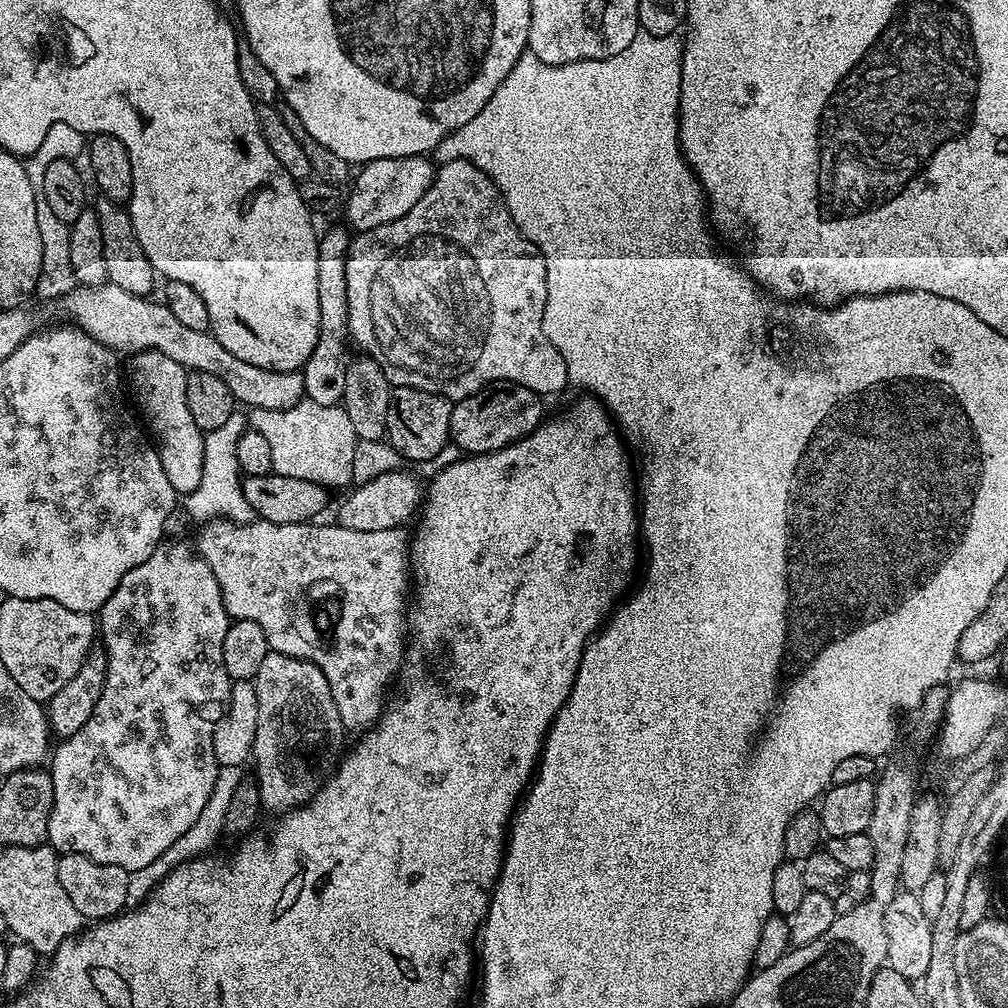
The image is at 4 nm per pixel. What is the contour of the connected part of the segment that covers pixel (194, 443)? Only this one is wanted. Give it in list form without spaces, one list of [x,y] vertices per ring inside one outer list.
[[[138,352],[129,355],[126,360],[126,380],[131,395],[133,392],[144,407],[144,416],[149,424],[147,427],[150,432],[152,427],[151,435],[162,468],[166,470],[166,478],[170,478],[170,486],[174,486],[178,494],[190,493],[198,482],[202,482],[204,461],[204,433],[190,415],[190,406],[186,406],[187,377],[185,368],[161,352]]]

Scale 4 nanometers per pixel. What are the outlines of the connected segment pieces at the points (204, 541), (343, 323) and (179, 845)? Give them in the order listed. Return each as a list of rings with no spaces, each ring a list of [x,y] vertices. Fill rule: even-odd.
[[[253,518],[247,524],[236,524],[233,520],[210,520],[203,525],[204,528],[194,539],[195,551],[214,570],[214,578],[218,578],[218,586],[222,590],[224,605],[232,620],[249,620],[258,622],[266,634],[266,642],[273,652],[281,652],[287,656],[293,656],[299,660],[310,660],[313,664],[318,664],[326,674],[330,682],[330,690],[334,702],[338,706],[338,714],[342,718],[345,729],[360,728],[368,730],[380,719],[386,707],[384,695],[388,692],[388,687],[393,687],[398,673],[406,660],[406,600],[404,604],[404,591],[409,591],[410,584],[410,536],[403,527],[396,527],[388,530],[377,530],[366,533],[365,531],[355,531],[344,529],[338,523],[320,524],[321,522],[309,522],[307,524],[275,524],[266,522],[259,518]],[[336,596],[336,640],[324,640],[320,633],[320,628],[316,625],[316,607],[323,600],[332,600]]]
[[[347,227],[332,228],[319,237],[318,246],[318,310],[320,311],[320,333],[318,342],[307,353],[308,360],[302,367],[304,377],[304,395],[319,405],[339,405],[344,399],[346,390],[346,370],[350,359],[350,337],[348,335],[348,319],[350,318],[350,302],[346,292],[346,262],[348,261],[348,245],[350,232]]]
[[[220,766],[218,778],[214,782],[214,791],[211,792],[206,807],[202,809],[202,814],[198,814],[194,826],[190,826],[190,830],[186,830],[186,834],[182,834],[182,838],[178,838],[178,842],[174,842],[174,846],[170,846],[170,850],[166,850],[166,854],[158,854],[158,858],[154,858],[154,862],[150,862],[150,866],[142,866],[142,870],[131,873],[130,890],[128,891],[129,905],[135,906],[147,900],[148,895],[156,889],[156,885],[165,876],[169,876],[180,864],[185,864],[187,860],[195,860],[196,857],[211,853],[215,849],[212,847],[219,842],[220,836],[225,835],[224,823],[226,814],[229,813],[230,802],[233,801],[234,790],[237,789],[240,780],[245,775],[244,768]]]

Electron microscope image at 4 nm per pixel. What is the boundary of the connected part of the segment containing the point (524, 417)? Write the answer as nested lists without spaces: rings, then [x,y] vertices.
[[[521,384],[496,386],[491,390],[477,392],[474,396],[467,396],[465,400],[457,400],[450,414],[451,443],[457,444],[461,453],[474,456],[502,450],[540,427],[545,419],[544,404],[545,401],[537,392]]]

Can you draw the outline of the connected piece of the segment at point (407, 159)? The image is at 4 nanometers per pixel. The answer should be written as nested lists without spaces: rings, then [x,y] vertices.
[[[427,155],[378,158],[363,165],[355,173],[350,184],[352,189],[346,192],[346,199],[342,204],[342,213],[348,219],[347,227],[359,234],[402,218],[402,214],[407,214],[418,203],[418,198],[422,198],[422,194],[430,190],[436,170],[437,165]]]

